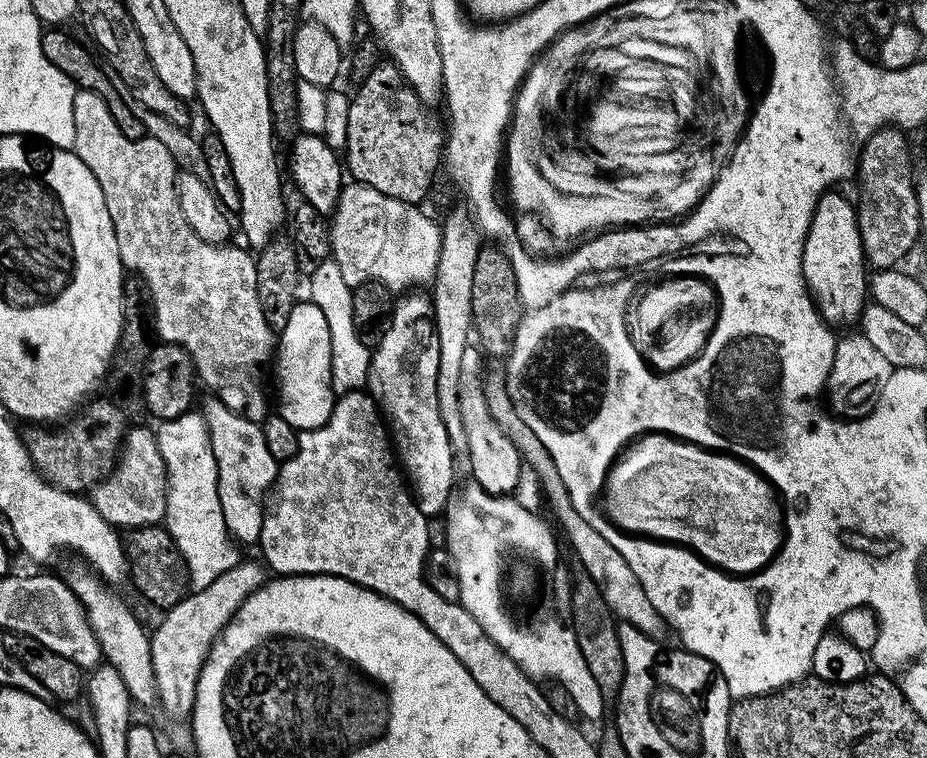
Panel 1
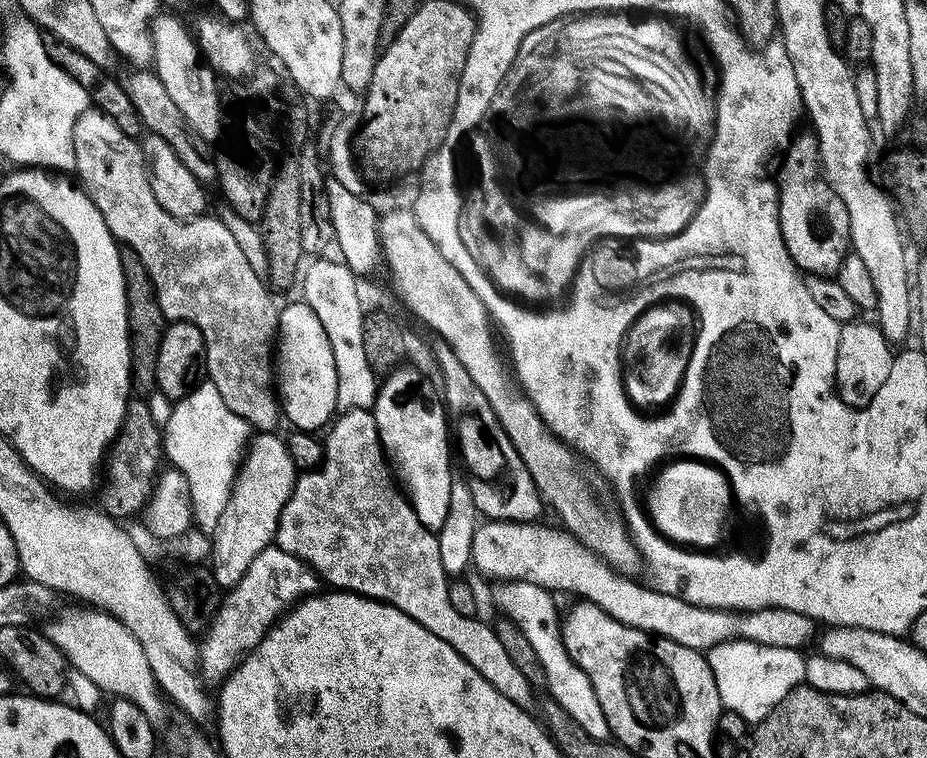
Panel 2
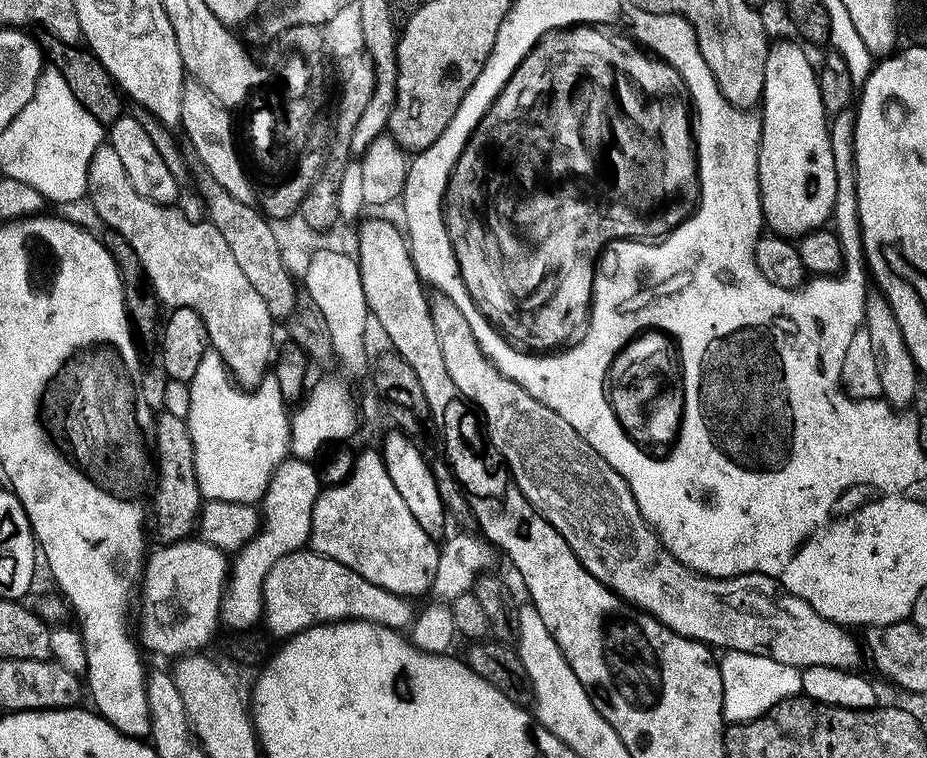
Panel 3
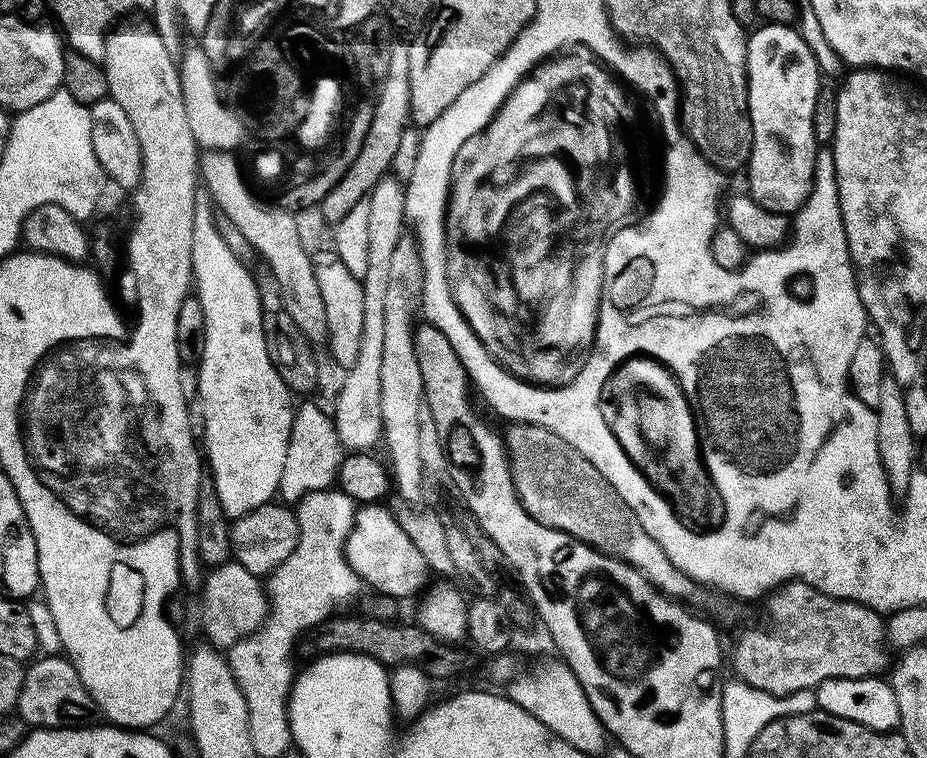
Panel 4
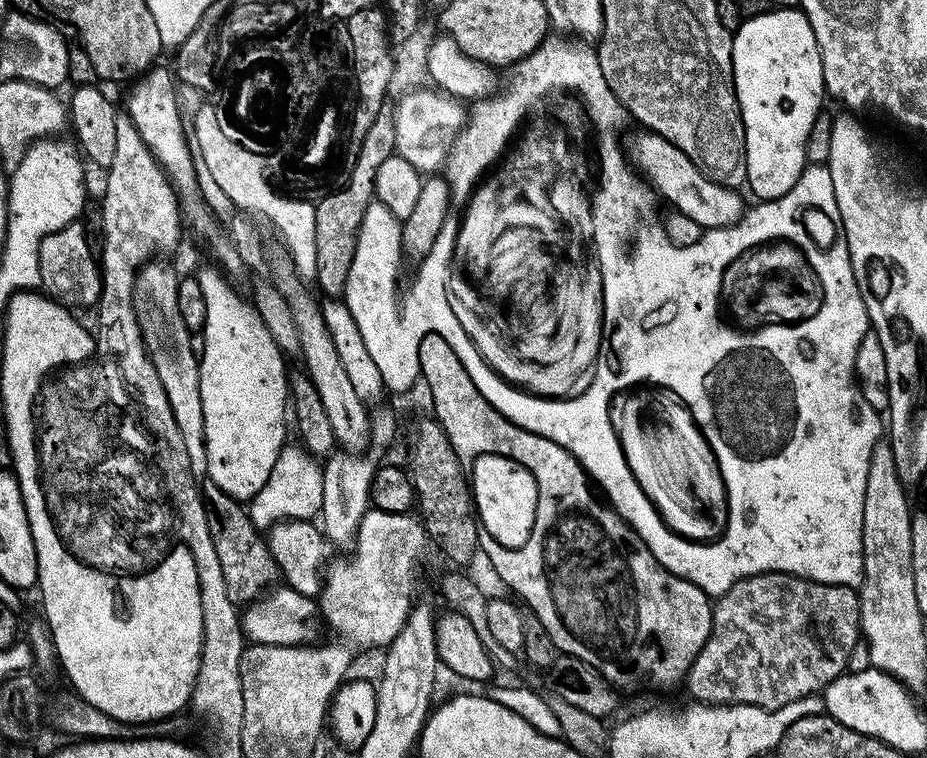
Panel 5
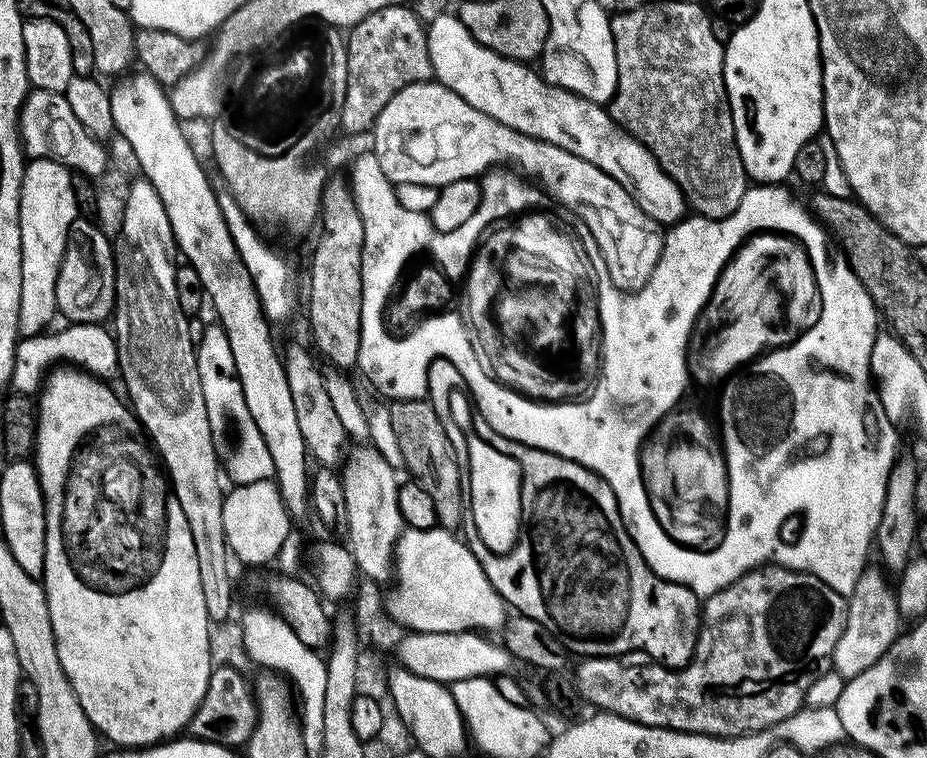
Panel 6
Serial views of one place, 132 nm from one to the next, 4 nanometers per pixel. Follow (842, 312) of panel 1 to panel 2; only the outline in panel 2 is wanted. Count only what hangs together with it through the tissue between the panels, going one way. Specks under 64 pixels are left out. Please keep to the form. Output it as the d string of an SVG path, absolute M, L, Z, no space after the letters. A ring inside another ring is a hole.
M808 135L798 140L792 152L792 169L778 188L782 238L790 258L801 273L835 277L852 247L850 218L846 214L846 206L842 206L842 198L838 198L822 171L813 137Z

